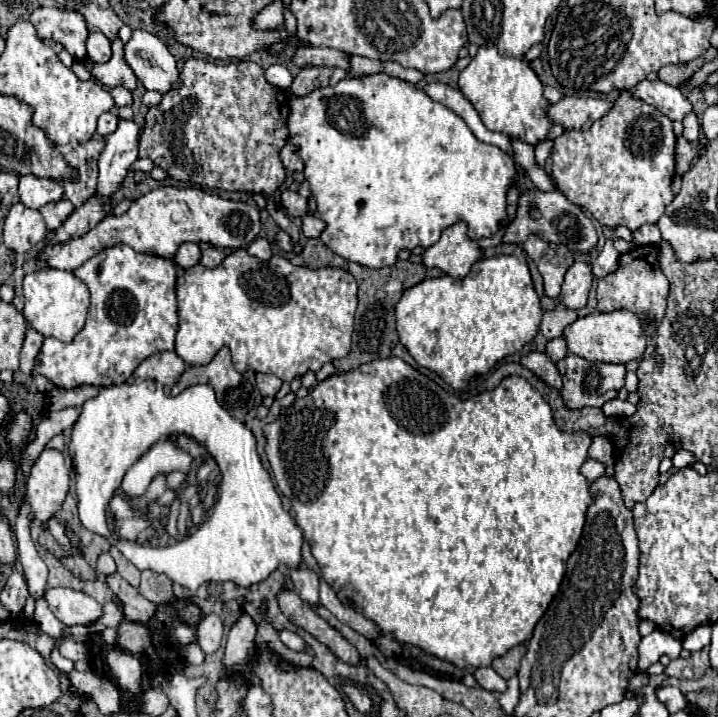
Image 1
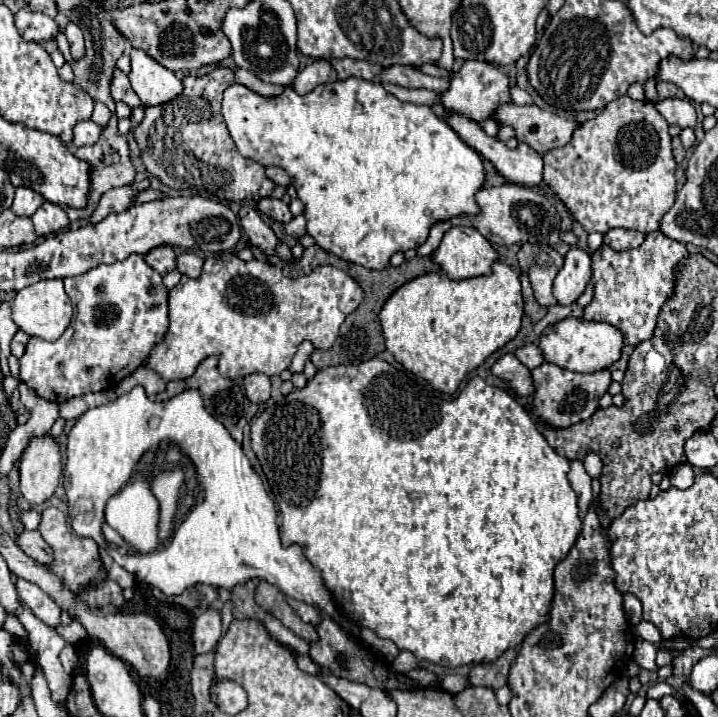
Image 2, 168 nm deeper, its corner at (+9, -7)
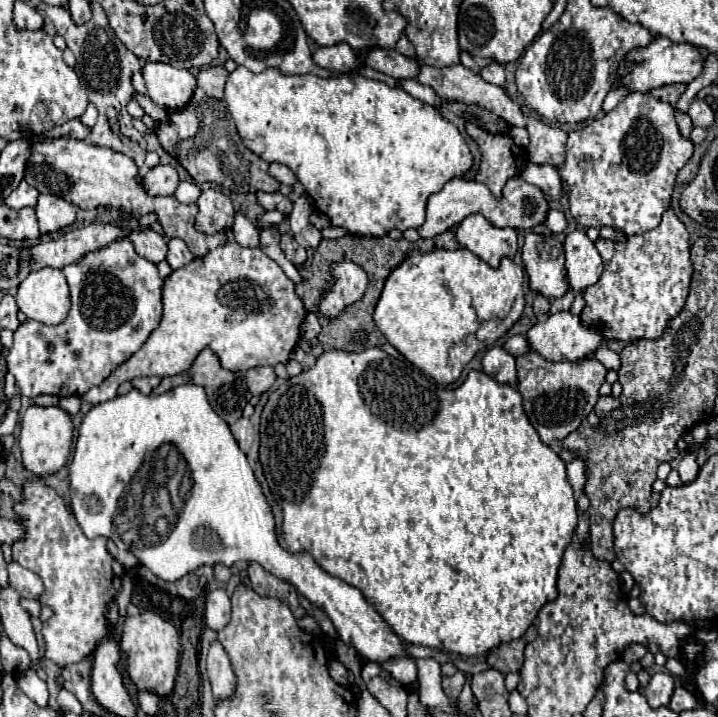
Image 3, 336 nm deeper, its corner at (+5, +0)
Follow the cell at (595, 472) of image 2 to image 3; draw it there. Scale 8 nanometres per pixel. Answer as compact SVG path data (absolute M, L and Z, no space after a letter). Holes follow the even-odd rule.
M574 458L568 466L566 466L566 470L568 470L568 480L570 480L570 484L574 486L574 490L576 490L576 494L580 494L582 492L582 488L584 488L584 484L586 484L586 462L582 460L582 458Z

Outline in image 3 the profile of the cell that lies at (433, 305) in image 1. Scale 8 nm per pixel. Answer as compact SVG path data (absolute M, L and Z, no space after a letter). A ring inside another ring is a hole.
M460 248L454 252L434 250L428 254L410 254L386 280L382 296L376 304L374 322L386 340L416 368L432 376L438 384L448 386L456 382L464 366L478 354L488 350L502 338L524 310L524 268L510 258L502 258L500 268L490 268L476 254Z

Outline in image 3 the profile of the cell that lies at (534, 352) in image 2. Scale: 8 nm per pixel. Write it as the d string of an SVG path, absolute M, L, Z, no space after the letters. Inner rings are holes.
M512 336L512 338L508 338L508 342L504 344L504 348L506 348L514 358L530 352L530 344L528 344L528 340L526 340L524 336Z

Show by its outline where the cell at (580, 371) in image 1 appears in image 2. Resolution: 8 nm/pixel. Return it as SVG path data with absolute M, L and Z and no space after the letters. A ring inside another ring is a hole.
M542 363L540 367L532 369L532 381L534 381L534 395L532 395L532 413L534 417L552 427L552 429L566 429L574 423L580 423L582 419L588 419L596 409L600 397L608 391L612 379L610 371L602 369L596 373L572 373L566 369L560 369L552 363Z

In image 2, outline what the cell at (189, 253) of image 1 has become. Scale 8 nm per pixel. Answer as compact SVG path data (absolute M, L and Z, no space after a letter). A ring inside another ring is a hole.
M168 245L154 247L154 251L148 251L148 253L144 255L144 259L146 259L146 263L148 263L154 271L158 271L160 275L176 269L176 253L174 253L172 247L168 247Z

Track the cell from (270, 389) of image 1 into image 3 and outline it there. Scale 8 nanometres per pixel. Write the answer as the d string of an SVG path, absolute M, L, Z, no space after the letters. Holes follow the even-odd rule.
M256 366L256 368L250 368L246 372L248 390L254 396L260 396L262 392L266 392L274 384L274 380L276 380L276 374L274 374L272 366Z

